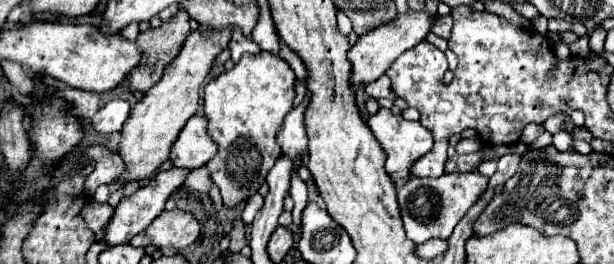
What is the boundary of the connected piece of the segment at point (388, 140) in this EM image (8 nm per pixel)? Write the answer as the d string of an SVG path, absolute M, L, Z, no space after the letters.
M379 107L379 111L375 115L369 115L367 119L367 125L371 127L373 135L377 137L379 145L385 149L387 153L387 163L385 163L385 169L389 173L389 177L393 181L397 179L409 179L409 165L425 155L431 147L433 147L433 137L427 129L423 129L421 123L415 123L415 121L407 121L403 119L401 115L393 115L389 109L385 107Z

